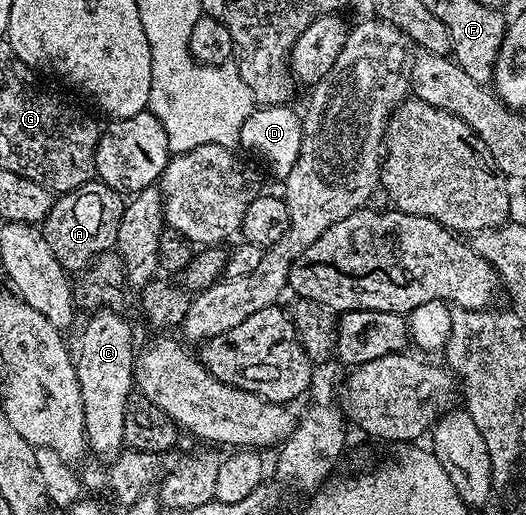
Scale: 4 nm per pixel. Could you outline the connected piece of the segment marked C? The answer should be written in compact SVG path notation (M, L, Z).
M117 310L94 311L81 332L81 353L75 356L79 390L83 398L85 439L91 452L102 456L105 462L112 462L123 451L123 422L131 407L129 395L135 392L133 332L121 315Z

